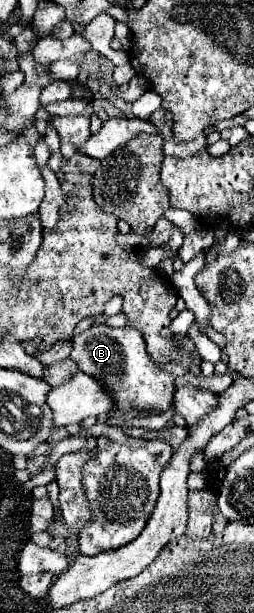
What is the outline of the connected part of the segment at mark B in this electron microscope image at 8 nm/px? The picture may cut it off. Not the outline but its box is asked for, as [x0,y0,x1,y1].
[71,324,187,414]

